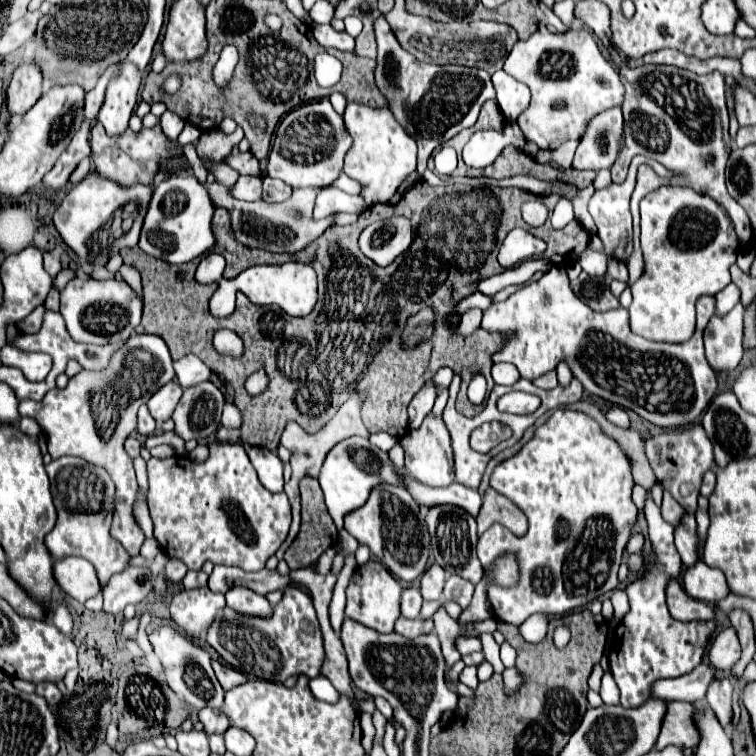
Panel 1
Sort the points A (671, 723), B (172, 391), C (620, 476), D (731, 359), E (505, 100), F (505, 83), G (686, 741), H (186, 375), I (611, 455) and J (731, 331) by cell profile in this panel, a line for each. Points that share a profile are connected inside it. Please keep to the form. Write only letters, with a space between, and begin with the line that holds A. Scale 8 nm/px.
A G
B
C I
D J
E F
H

